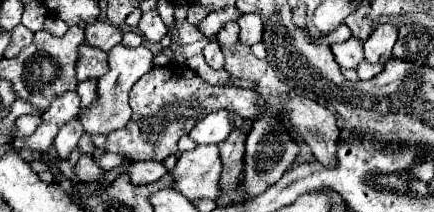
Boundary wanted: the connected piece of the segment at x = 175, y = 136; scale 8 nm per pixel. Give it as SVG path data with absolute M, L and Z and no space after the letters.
M168 63L164 67L150 69L138 79L134 89L130 91L130 107L132 107L132 119L128 121L126 129L108 135L106 151L118 153L136 163L136 161L164 161L166 157L174 155L178 139L188 135L192 125L214 109L230 109L236 111L244 121L250 121L258 111L260 113L264 111L266 101L262 99L260 93L250 89L208 85L200 75L192 73L192 69Z

